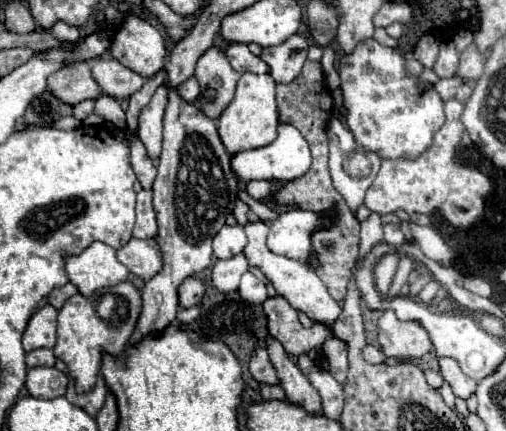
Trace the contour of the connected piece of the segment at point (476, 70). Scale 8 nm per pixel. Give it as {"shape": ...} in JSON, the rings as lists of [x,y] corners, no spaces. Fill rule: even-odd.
{"shape":[[[473,42],[461,52],[461,62],[459,62],[457,76],[465,78],[465,80],[477,80],[477,78],[481,78],[481,74],[483,74],[483,56]]]}

